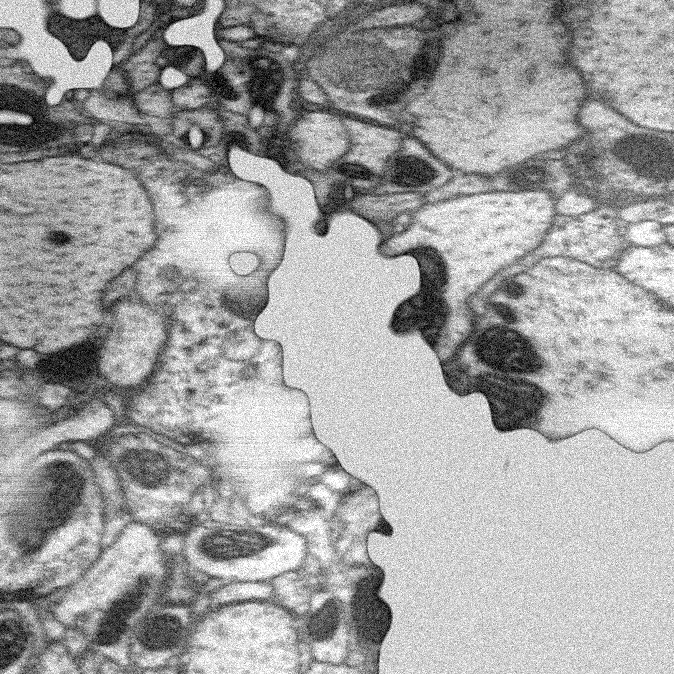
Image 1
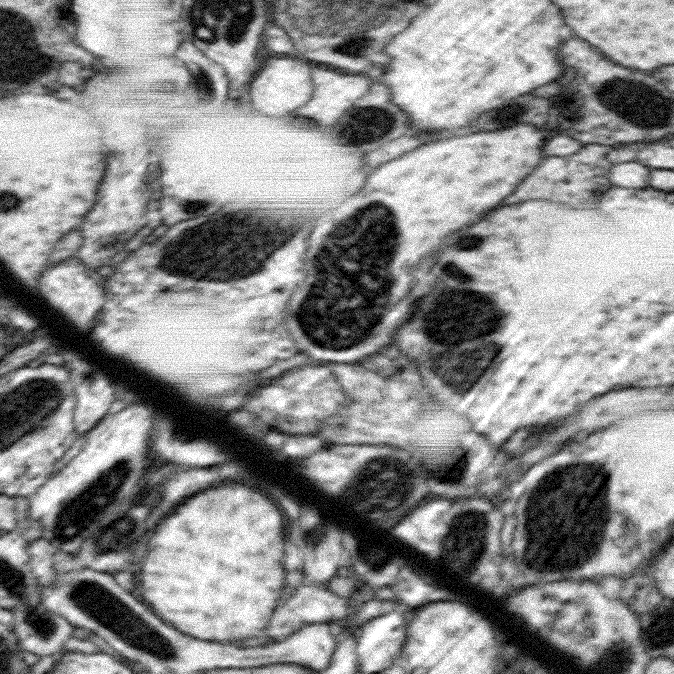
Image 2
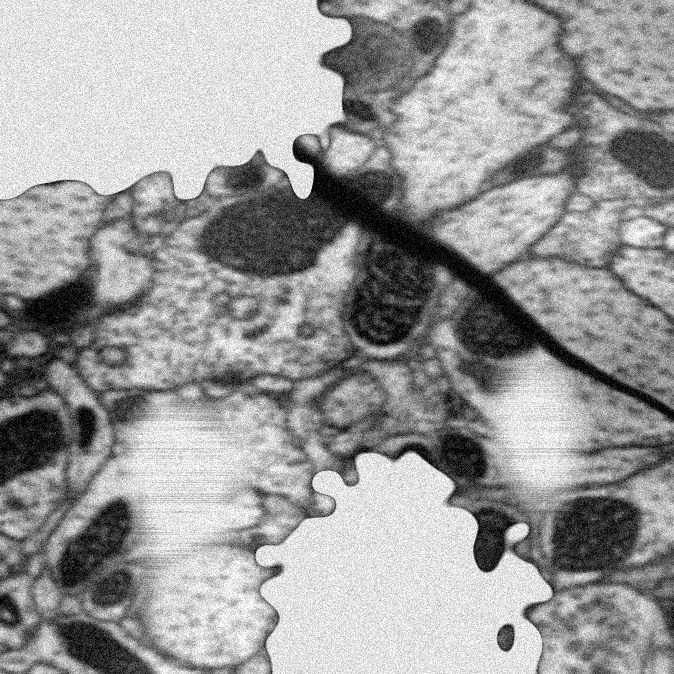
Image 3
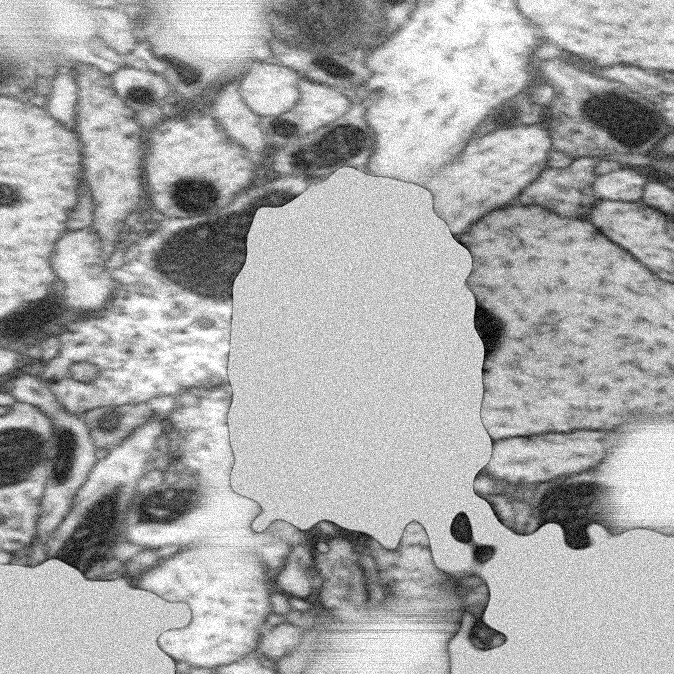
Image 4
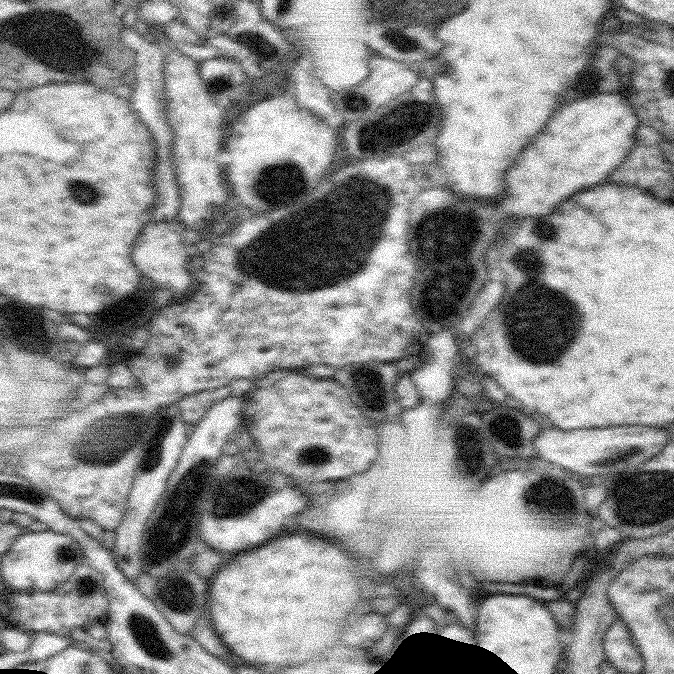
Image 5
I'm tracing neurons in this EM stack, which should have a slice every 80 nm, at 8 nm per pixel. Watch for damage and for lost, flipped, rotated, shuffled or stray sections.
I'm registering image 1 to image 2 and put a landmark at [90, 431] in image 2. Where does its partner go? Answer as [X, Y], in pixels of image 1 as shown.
[117, 529]

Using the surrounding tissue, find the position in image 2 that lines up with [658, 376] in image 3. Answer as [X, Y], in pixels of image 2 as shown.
[650, 302]

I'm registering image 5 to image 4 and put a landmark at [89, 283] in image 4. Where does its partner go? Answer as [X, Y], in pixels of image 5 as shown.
[172, 283]

